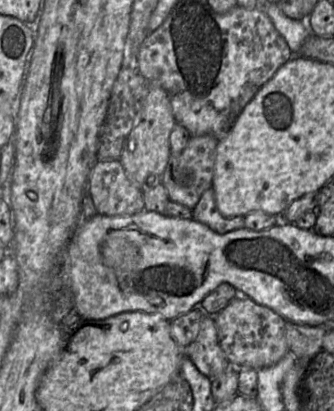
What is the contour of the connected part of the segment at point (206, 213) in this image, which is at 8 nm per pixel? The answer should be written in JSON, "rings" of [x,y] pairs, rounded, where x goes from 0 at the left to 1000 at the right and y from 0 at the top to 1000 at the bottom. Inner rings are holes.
{"rings":[[[638,457],[620,460],[575,509],[575,533],[623,550],[653,569],[731,552],[731,528],[671,528],[653,511]]]}

